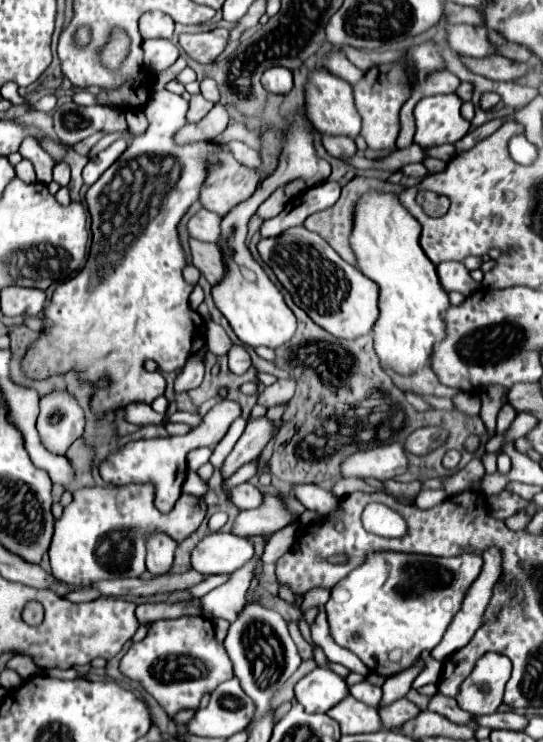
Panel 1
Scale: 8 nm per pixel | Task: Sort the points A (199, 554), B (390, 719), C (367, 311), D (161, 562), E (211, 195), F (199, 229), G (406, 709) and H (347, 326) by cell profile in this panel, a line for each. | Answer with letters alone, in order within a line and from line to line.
A
B G
C H
D
E
F

